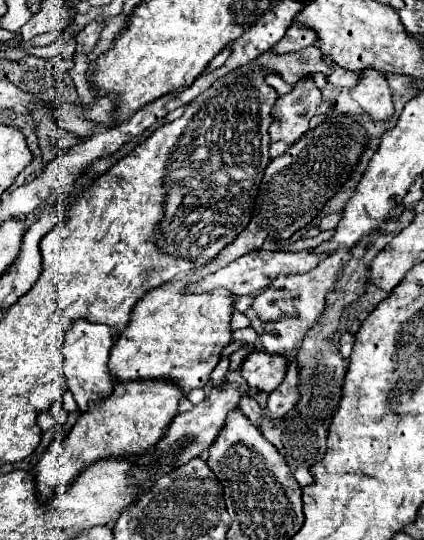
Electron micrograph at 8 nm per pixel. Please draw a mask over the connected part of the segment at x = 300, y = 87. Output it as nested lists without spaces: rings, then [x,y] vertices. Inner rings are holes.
[[[302,77],[294,89],[286,95],[280,95],[272,107],[272,125],[270,139],[284,139],[286,143],[298,141],[306,131],[310,119],[316,115],[318,105],[322,103],[322,91],[310,77]]]

